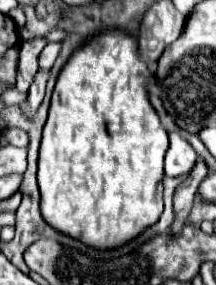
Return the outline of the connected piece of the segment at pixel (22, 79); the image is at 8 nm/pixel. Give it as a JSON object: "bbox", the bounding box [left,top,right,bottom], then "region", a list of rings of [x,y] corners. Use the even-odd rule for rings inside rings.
{"bbox":[16,39,46,91],"region":[[[34,39],[28,43],[20,45],[20,53],[18,53],[18,73],[16,73],[16,89],[18,91],[28,91],[36,71],[38,71],[38,55],[40,51],[46,47],[46,39]]]}

